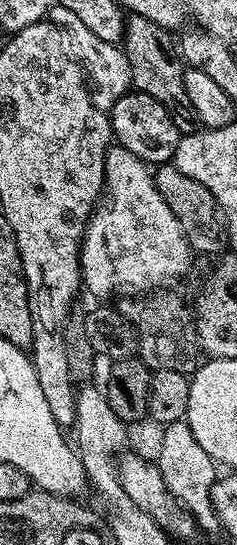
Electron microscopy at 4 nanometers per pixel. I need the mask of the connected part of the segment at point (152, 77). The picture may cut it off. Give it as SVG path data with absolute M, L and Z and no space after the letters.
M128 16L123 30L121 48L126 53L132 71L131 84L138 92L153 95L165 111L169 111L169 119L178 127L180 134L197 133L201 122L193 103L189 103L189 95L185 91L183 79L184 62L181 60L176 42L171 41L172 34L157 23L144 17Z

